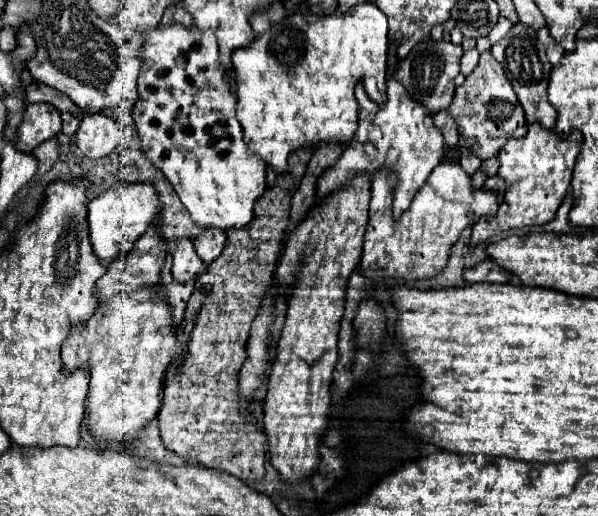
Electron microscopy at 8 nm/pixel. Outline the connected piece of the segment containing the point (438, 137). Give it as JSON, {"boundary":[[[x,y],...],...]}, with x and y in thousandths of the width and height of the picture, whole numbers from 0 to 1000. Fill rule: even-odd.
{"boundary":[[[651,87],[651,138],[647,138],[647,196],[644,203],[630,203],[617,192],[607,161],[600,157],[594,169],[594,188],[600,196],[600,250],[587,277],[577,285],[567,312],[547,328],[530,351],[530,382],[550,378],[557,366],[567,366],[580,339],[590,335],[617,335],[624,339],[637,324],[654,324],[664,331],[664,362],[657,386],[661,421],[667,421],[691,390],[691,378],[707,362],[721,331],[737,316],[744,300],[744,277],[737,254],[727,246],[721,219],[691,196],[667,153],[661,153],[664,126],[664,87]]]}

